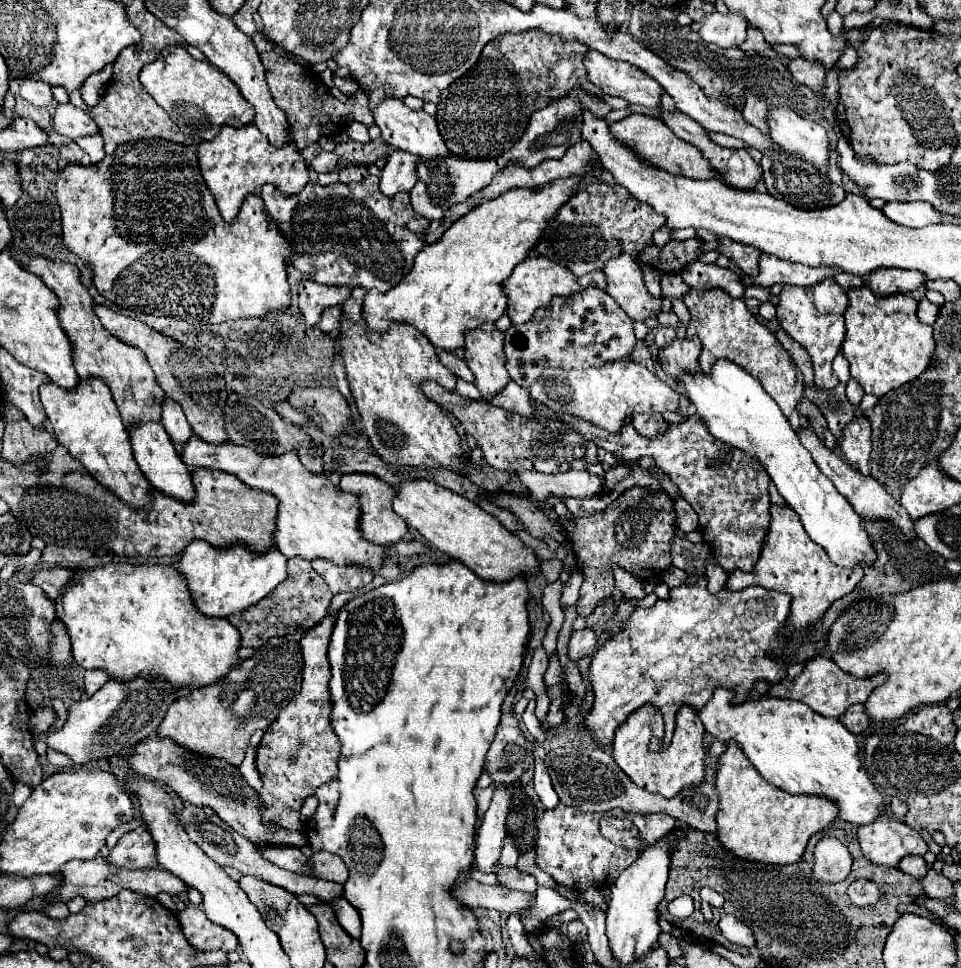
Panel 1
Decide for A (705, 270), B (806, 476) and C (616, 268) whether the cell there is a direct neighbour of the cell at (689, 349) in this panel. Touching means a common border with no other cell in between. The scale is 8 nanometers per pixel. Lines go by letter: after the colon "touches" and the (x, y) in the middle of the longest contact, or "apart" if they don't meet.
A: apart
B: touches (683, 375)
C: apart

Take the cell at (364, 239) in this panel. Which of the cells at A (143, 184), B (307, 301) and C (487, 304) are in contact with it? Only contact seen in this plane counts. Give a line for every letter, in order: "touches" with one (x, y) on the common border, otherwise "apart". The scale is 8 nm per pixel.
A: touches (276, 225)
B: touches (328, 284)
C: touches (402, 278)

